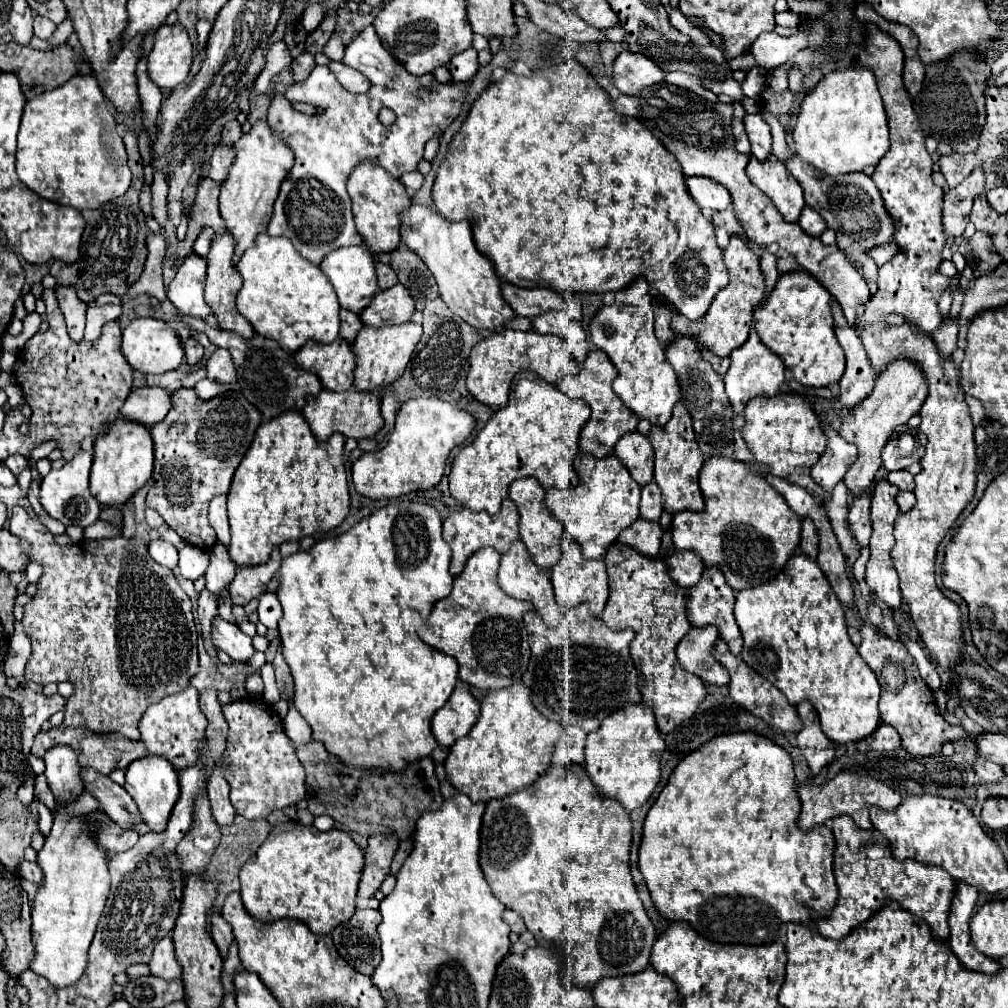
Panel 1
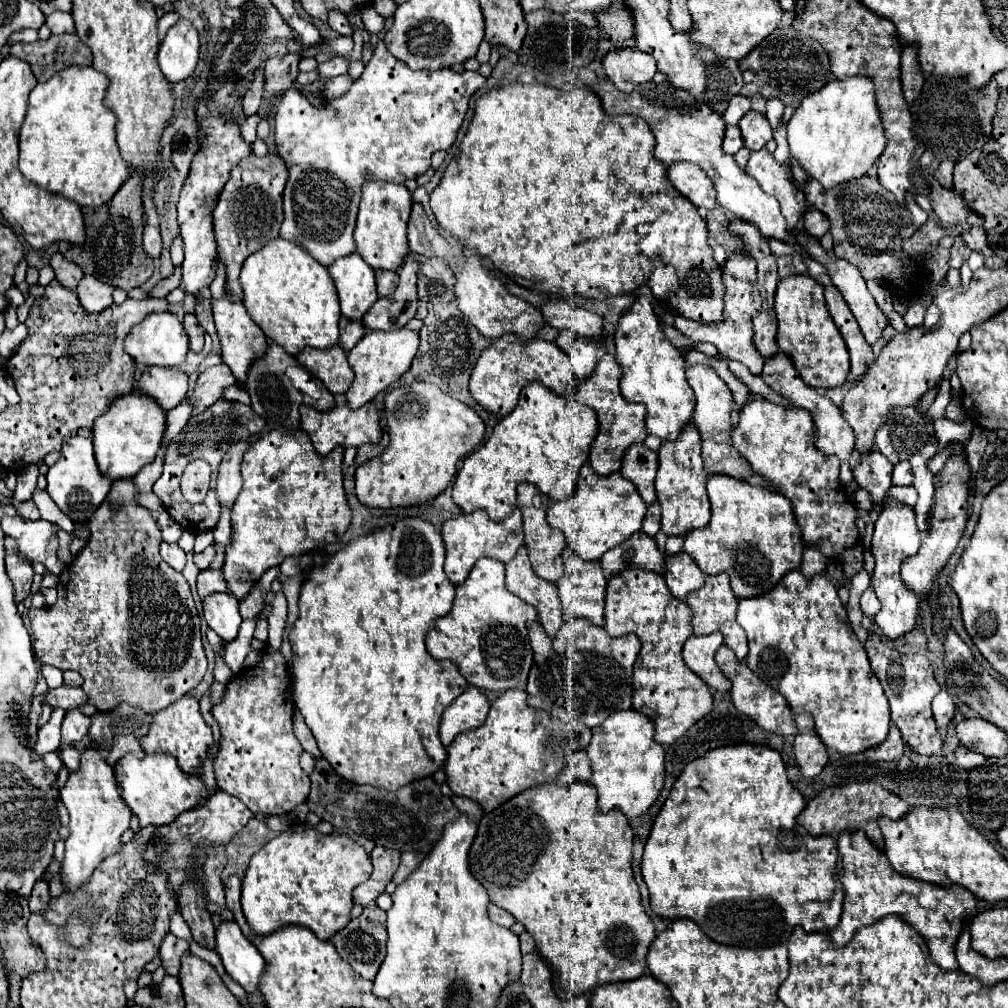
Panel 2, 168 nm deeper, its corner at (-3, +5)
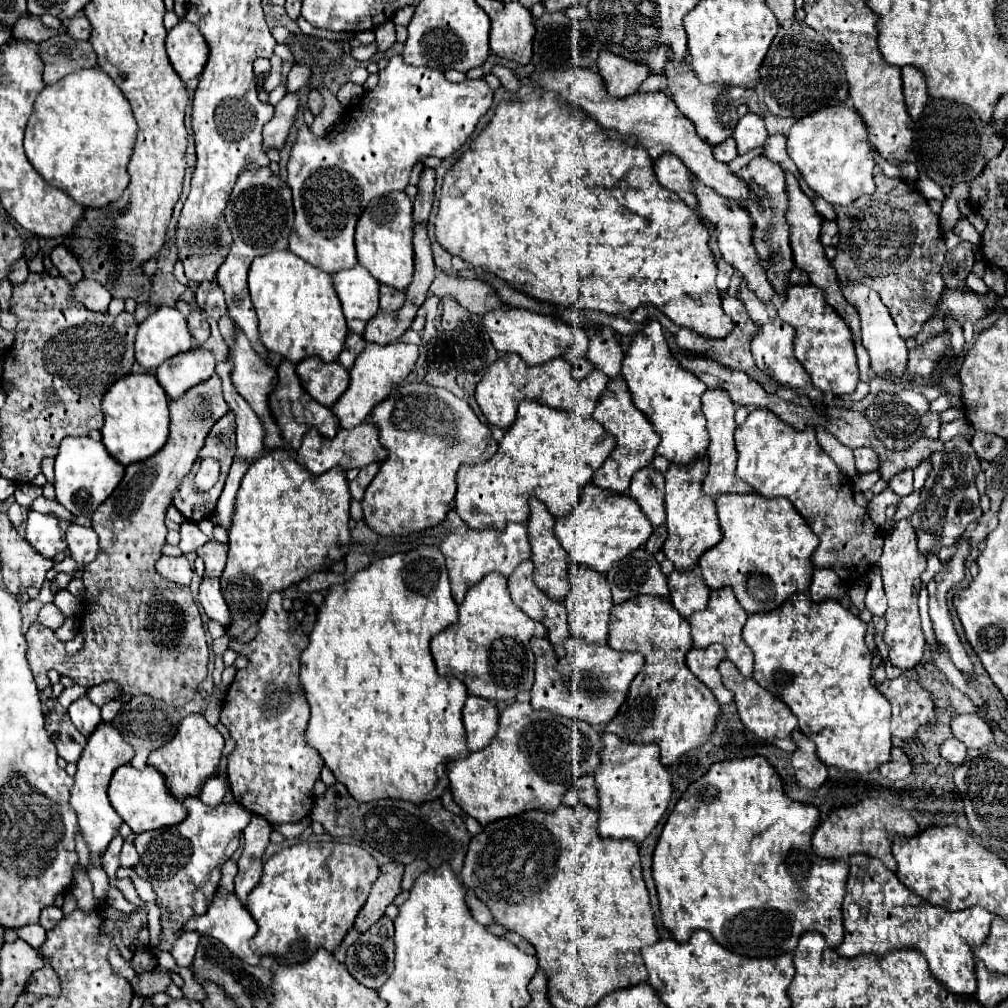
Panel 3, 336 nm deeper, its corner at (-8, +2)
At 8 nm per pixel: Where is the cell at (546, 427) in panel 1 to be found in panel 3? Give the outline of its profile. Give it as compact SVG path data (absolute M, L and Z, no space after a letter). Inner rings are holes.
M521 401L515 423L507 429L505 437L499 443L495 457L481 465L461 465L457 471L457 495L455 495L455 509L459 517L473 529L494 528L503 531L509 521L525 523L529 517L527 499L535 495L541 499L547 509L555 515L567 515L575 509L581 489L591 481L593 473L601 467L607 459L615 441L611 435L605 435L605 427L595 419L585 419L573 411L559 411L549 405L541 405L539 401Z

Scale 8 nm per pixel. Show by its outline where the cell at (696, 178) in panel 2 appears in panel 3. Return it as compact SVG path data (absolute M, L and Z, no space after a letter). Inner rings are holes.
M663 153L655 161L655 173L657 173L657 181L665 189L671 189L675 193L679 193L681 189L689 189L689 179L693 179L693 175L685 167L685 163L681 163L681 159L677 159L669 153Z

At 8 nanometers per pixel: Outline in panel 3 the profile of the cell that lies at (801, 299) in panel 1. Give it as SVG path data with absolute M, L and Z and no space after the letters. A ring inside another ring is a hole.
M791 285L779 307L779 317L795 329L795 357L809 373L813 387L823 393L853 393L859 381L853 335L847 323L825 303L825 295L815 285Z

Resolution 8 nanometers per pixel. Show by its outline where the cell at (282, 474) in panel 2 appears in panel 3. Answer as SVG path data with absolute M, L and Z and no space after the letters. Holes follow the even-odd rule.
M269 449L265 451L259 459L255 459L247 473L243 475L243 481L241 481L241 487L239 487L239 495L237 495L237 511L233 515L233 525L229 529L229 559L227 559L227 565L225 565L225 571L221 575L221 591L223 591L223 597L233 613L233 625L227 629L227 633L231 637L237 637L241 635L249 625L257 623L259 617L263 615L265 611L265 605L267 605L267 599L273 591L283 591L287 589L289 585L295 585L299 583L301 579L305 579L309 573L313 571L321 571L325 569L327 561L329 559L339 559L341 555L335 551L331 553L331 549L343 549L343 555L349 551L349 545L351 545L351 531L349 531L349 503L351 503L351 495L349 495L349 489L347 489L347 477L345 477L345 469L343 467L337 467L333 471L327 471L323 475L311 475L297 459L293 453L289 453L287 449Z

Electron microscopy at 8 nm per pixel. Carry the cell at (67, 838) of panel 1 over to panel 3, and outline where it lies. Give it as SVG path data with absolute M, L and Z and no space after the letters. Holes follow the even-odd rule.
M101 723L93 731L93 735L89 737L81 759L77 761L77 773L75 773L75 783L71 787L71 801L69 803L77 813L81 835L87 843L87 849L89 849L91 857L99 857L107 849L109 841L119 833L119 827L121 827L123 819L111 807L109 797L107 797L107 787L109 787L113 771L119 765L129 763L131 757L133 757L133 747L123 741L119 731L109 727L109 723Z

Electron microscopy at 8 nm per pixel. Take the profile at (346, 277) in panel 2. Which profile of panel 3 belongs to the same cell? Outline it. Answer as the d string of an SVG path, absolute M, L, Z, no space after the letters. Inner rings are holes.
M355 265L335 273L333 283L343 305L347 327L361 335L367 321L379 311L379 281L365 267Z

